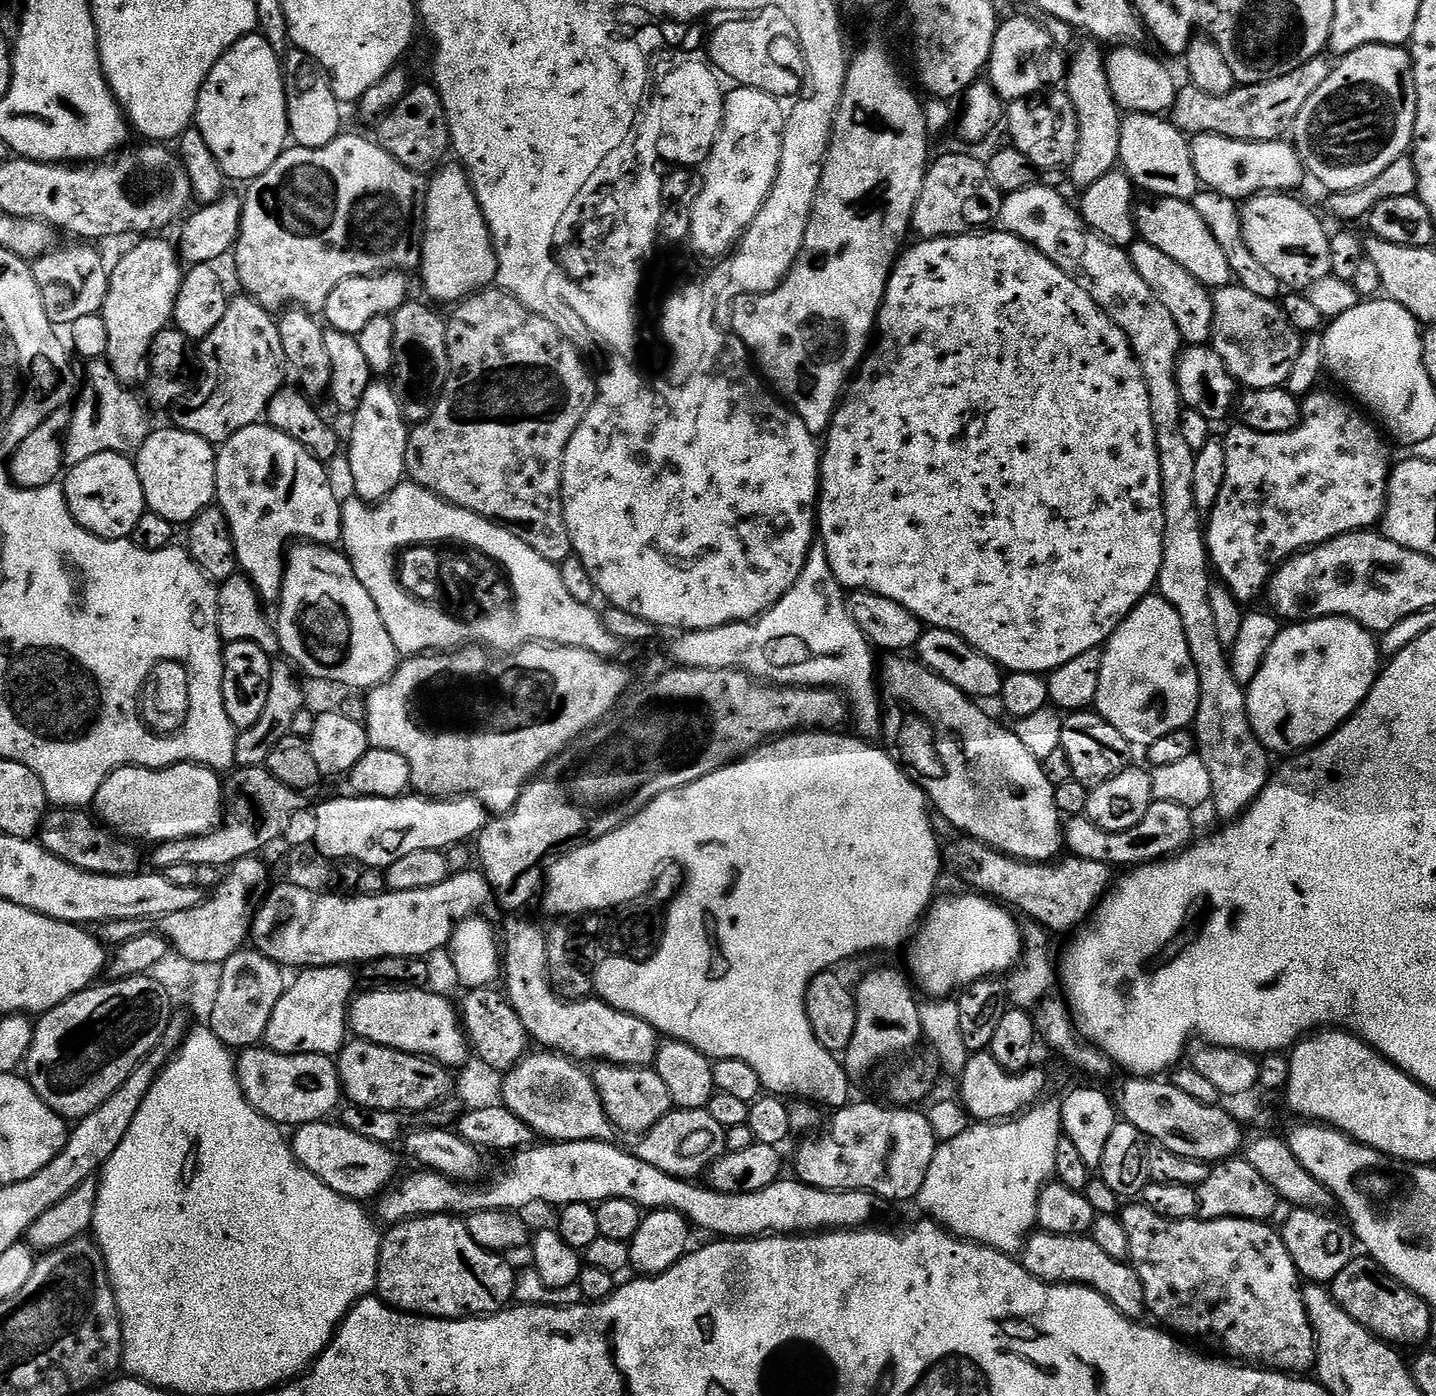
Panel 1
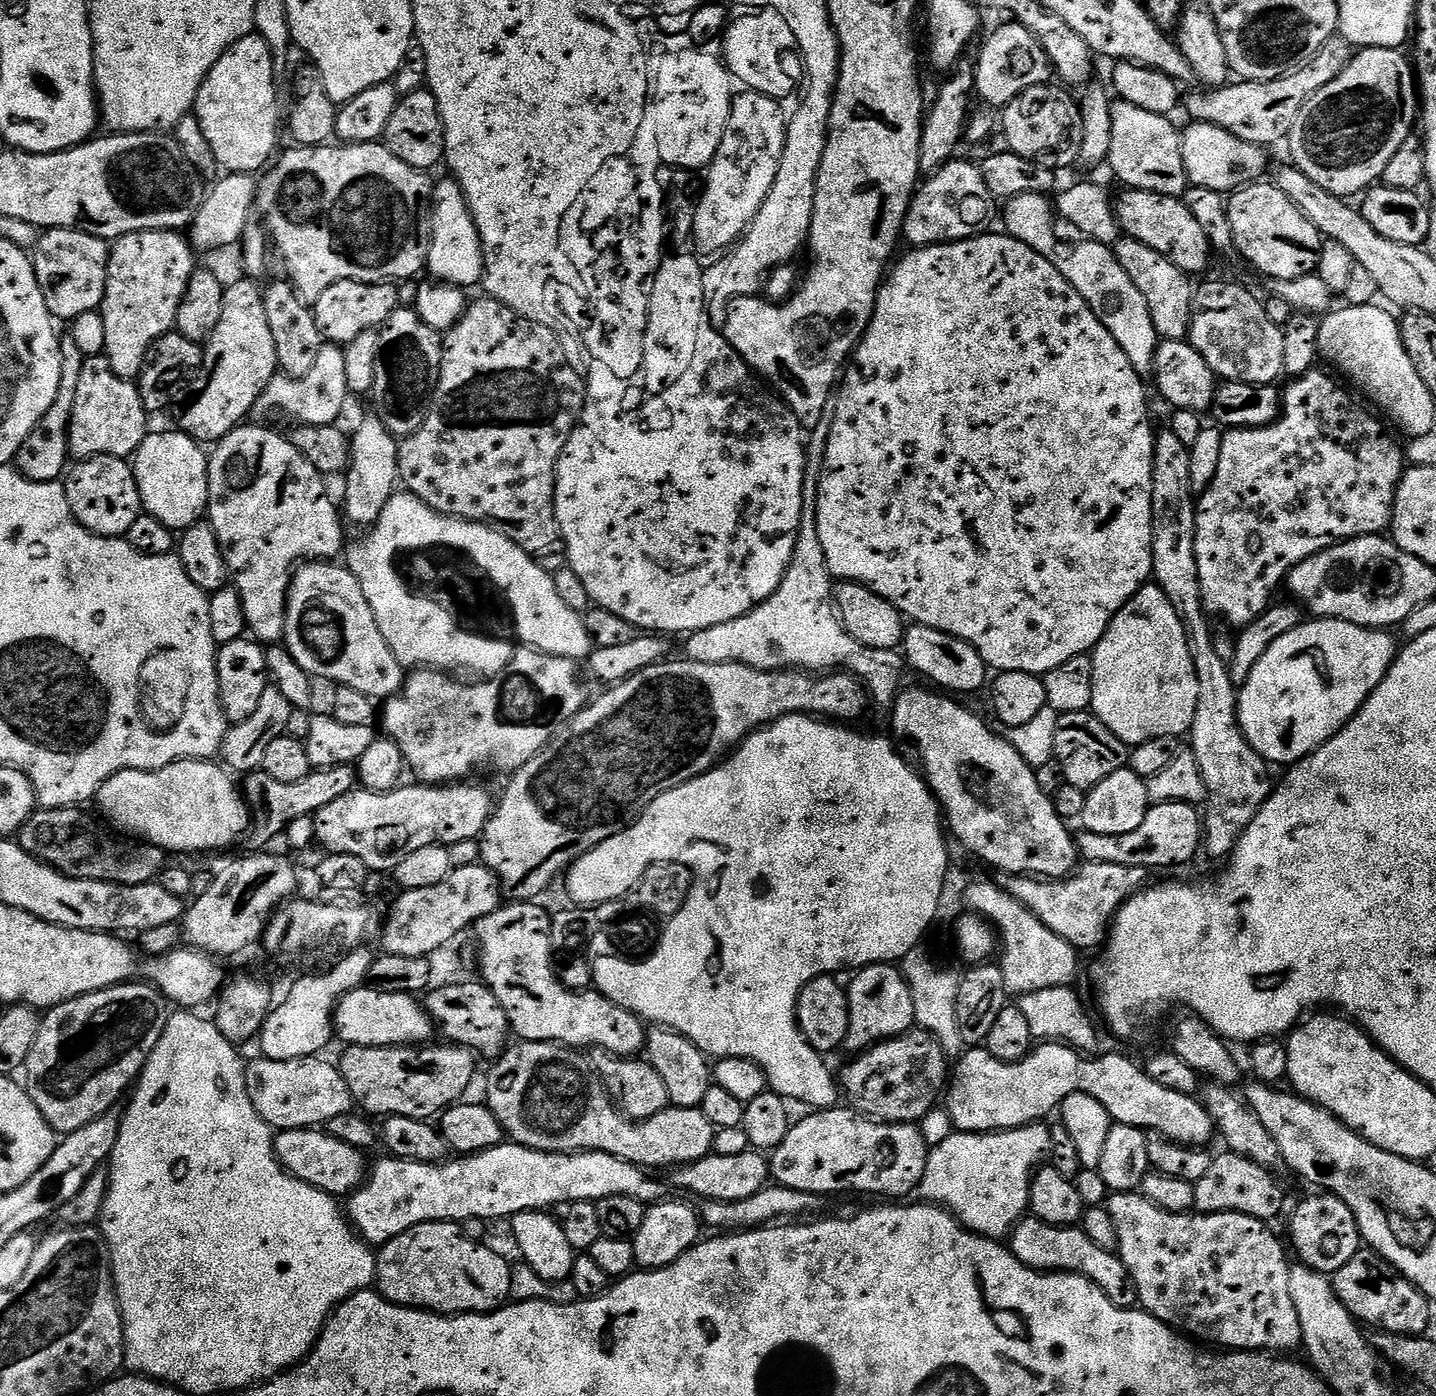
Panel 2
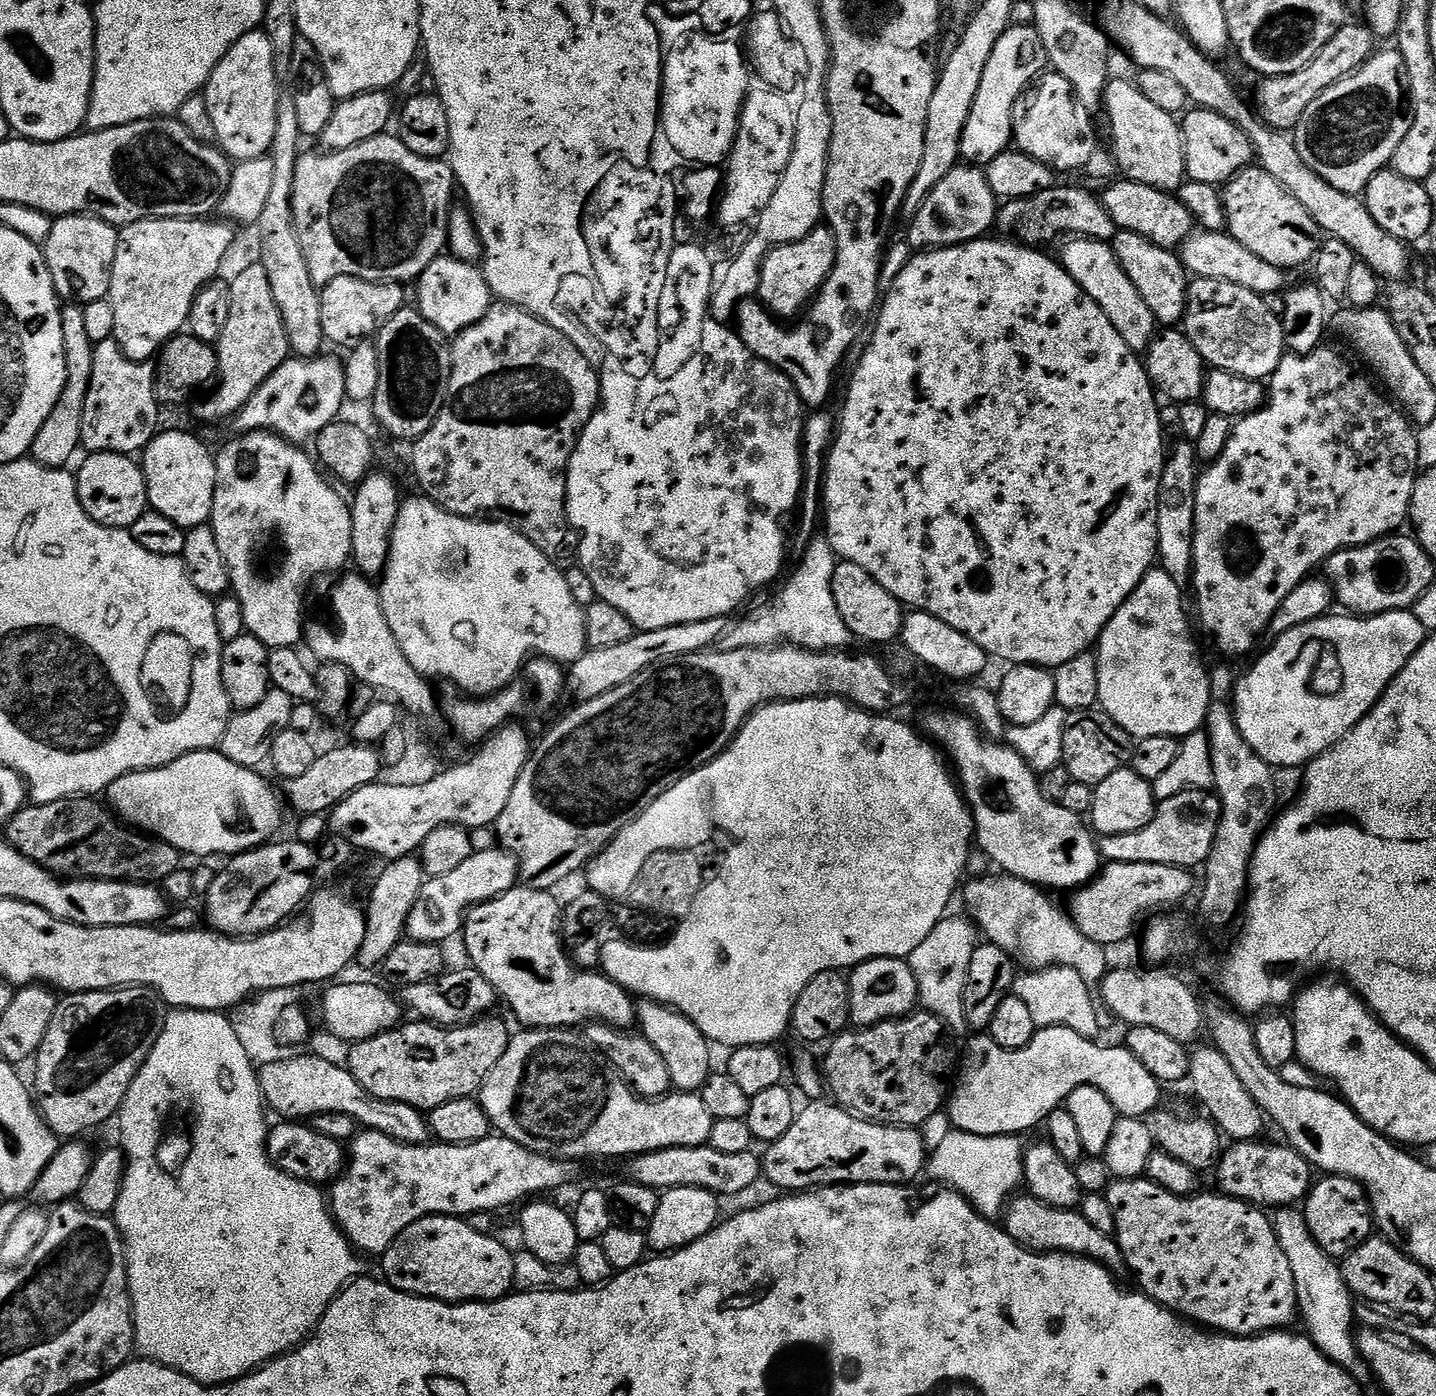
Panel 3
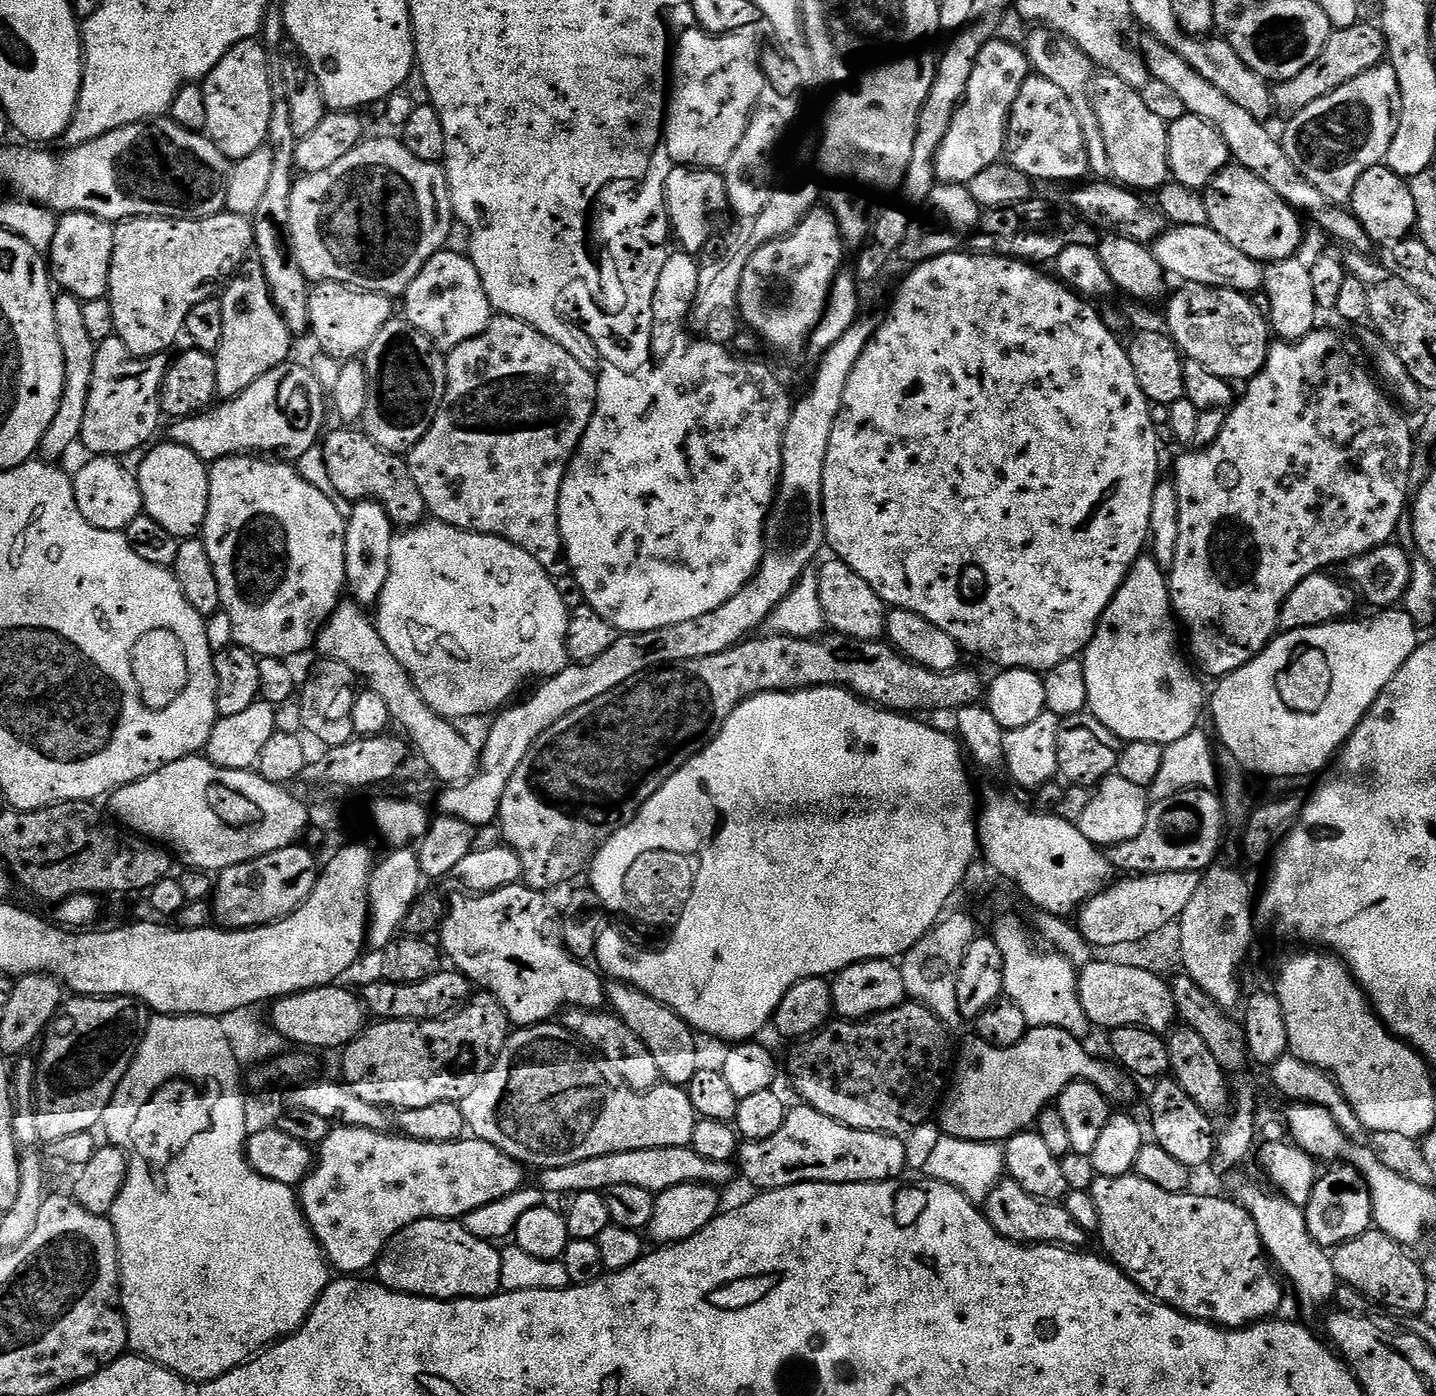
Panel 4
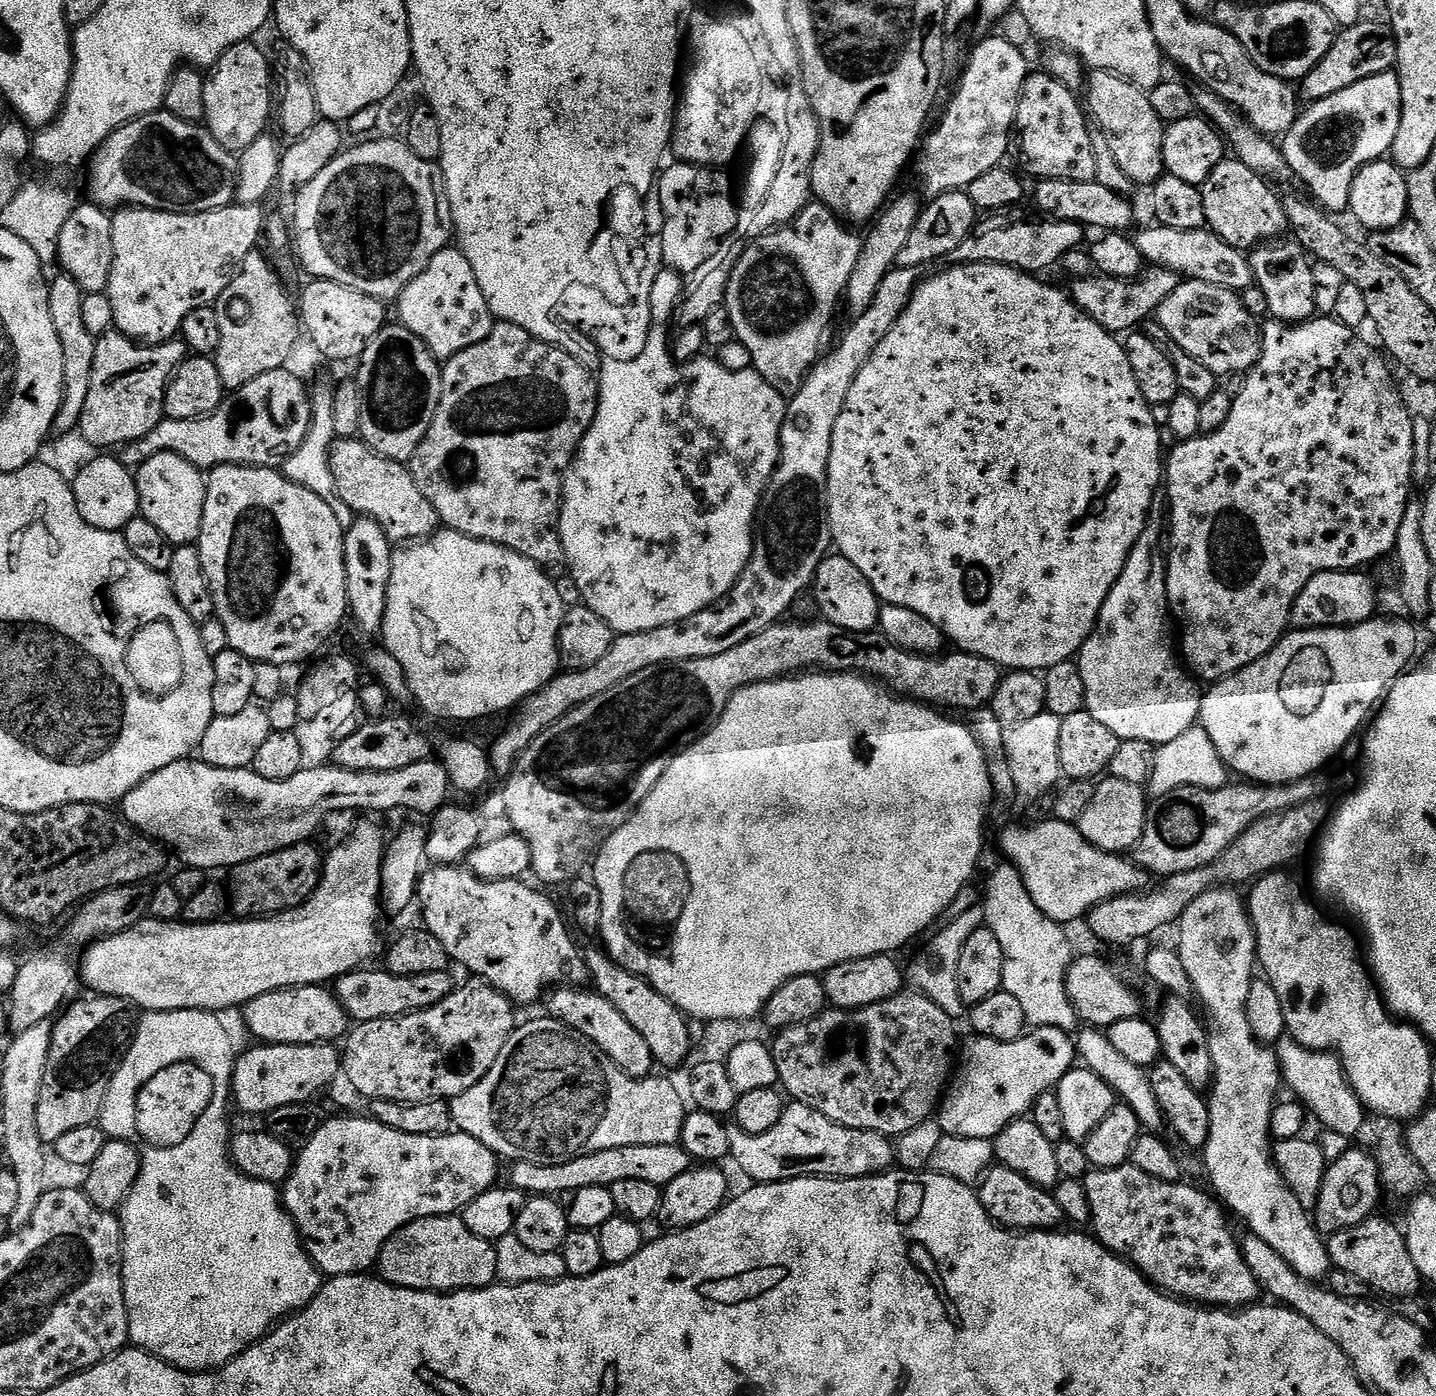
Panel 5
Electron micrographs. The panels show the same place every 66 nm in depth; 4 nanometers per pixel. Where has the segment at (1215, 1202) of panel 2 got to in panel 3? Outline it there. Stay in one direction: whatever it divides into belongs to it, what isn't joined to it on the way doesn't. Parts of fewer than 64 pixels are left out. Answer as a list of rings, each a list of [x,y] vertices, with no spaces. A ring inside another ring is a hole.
[[[1236,1142],[1232,1149],[1225,1151],[1214,1165],[1216,1184],[1221,1193],[1231,1200],[1240,1200],[1249,1206],[1259,1206],[1261,1209],[1279,1210],[1285,1206],[1296,1206],[1307,1197],[1313,1183],[1313,1169],[1305,1164],[1291,1148],[1280,1144],[1260,1144],[1261,1142]]]

